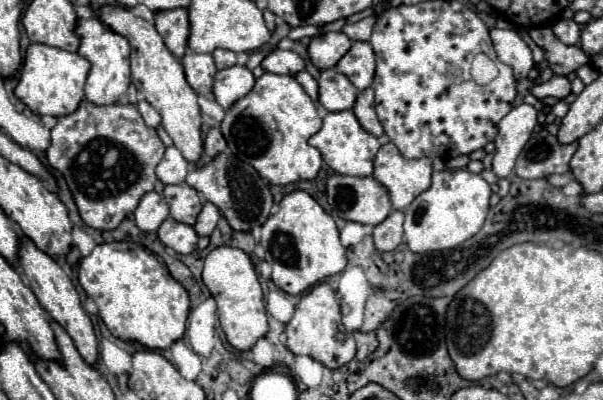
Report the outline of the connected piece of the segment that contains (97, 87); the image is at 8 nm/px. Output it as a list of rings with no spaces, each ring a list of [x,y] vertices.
[[[93,16],[89,20],[81,20],[79,18],[77,34],[81,36],[79,54],[91,62],[91,70],[89,70],[87,84],[85,84],[85,100],[93,102],[93,104],[99,104],[99,106],[107,106],[107,104],[119,102],[127,94],[127,90],[131,86],[131,70],[129,70],[131,46],[127,42],[127,38],[107,30],[97,20],[97,16]]]

